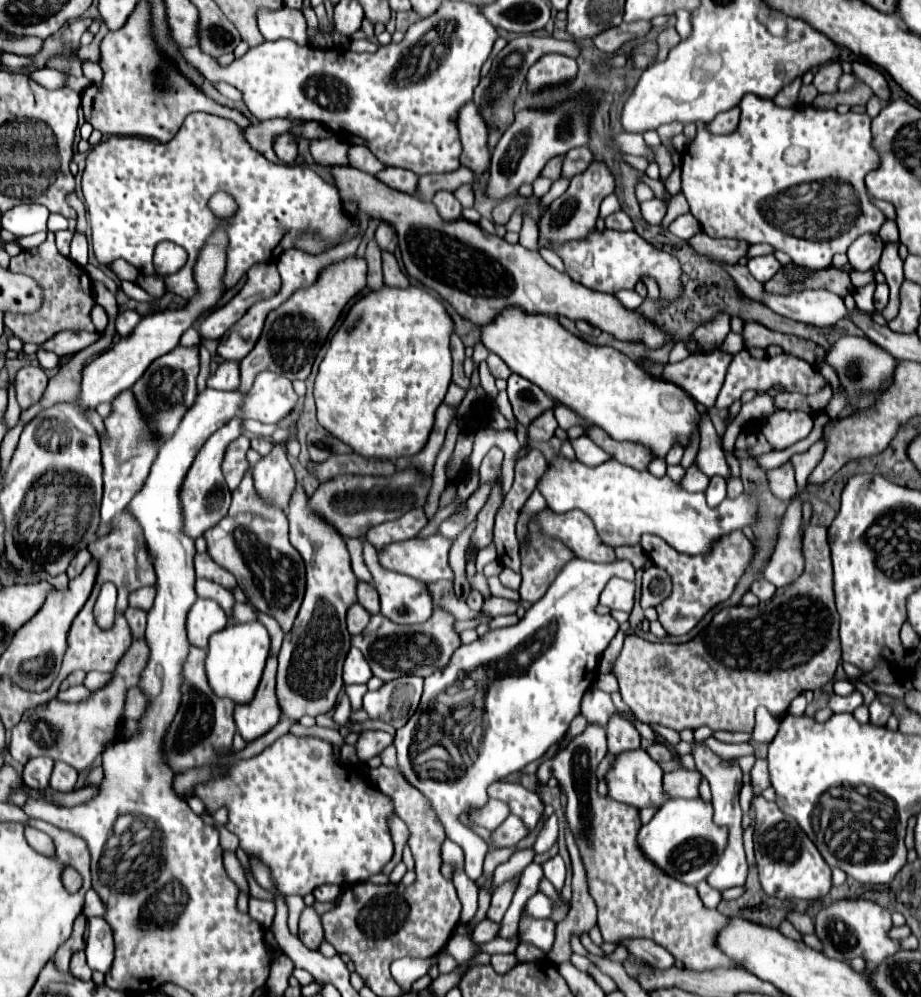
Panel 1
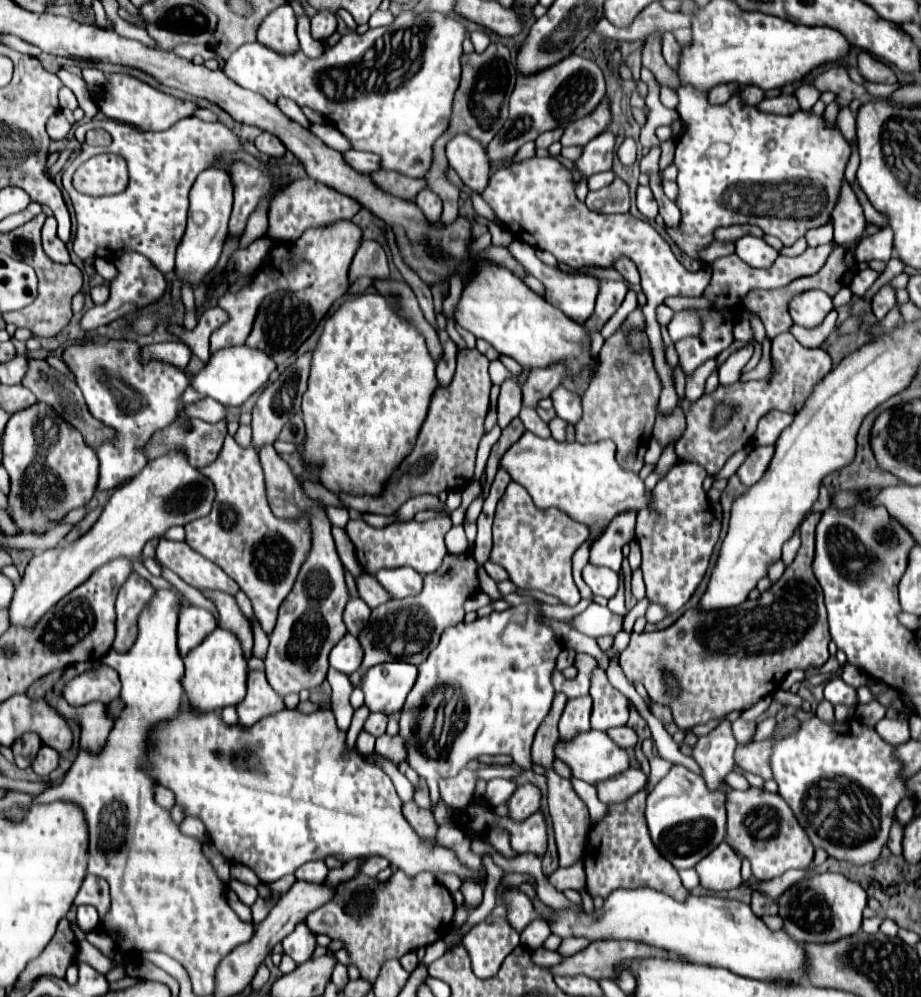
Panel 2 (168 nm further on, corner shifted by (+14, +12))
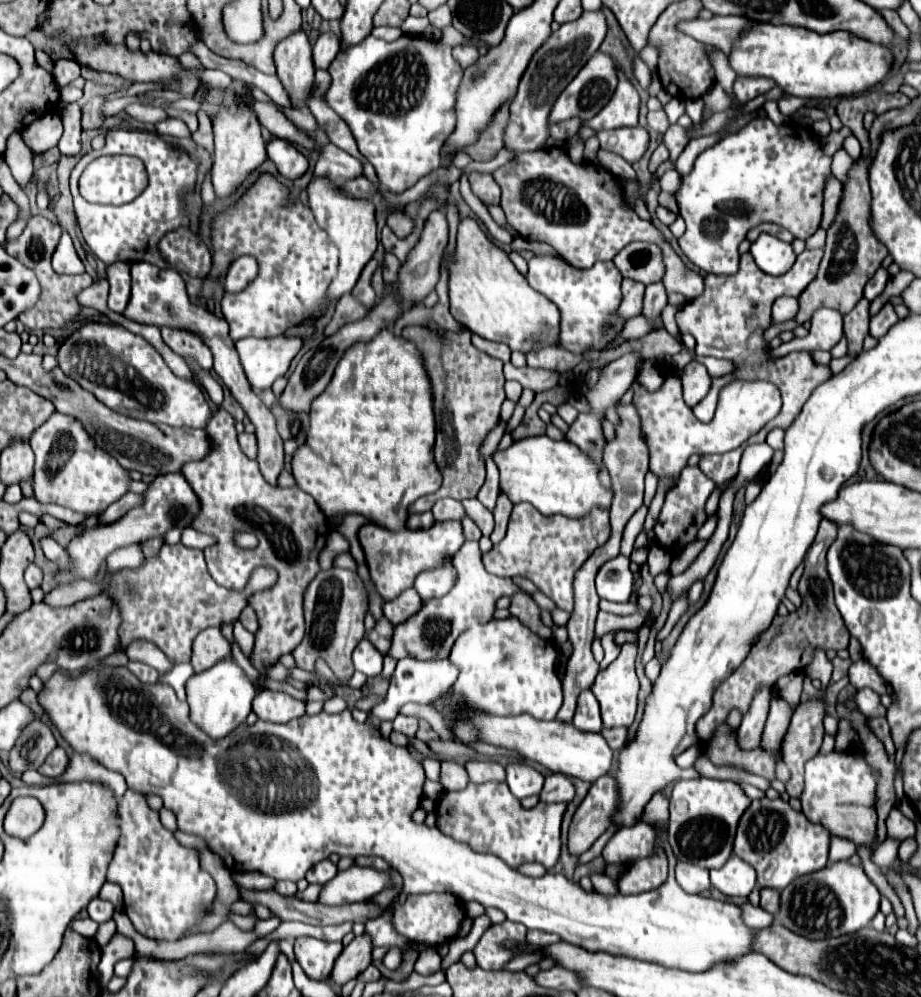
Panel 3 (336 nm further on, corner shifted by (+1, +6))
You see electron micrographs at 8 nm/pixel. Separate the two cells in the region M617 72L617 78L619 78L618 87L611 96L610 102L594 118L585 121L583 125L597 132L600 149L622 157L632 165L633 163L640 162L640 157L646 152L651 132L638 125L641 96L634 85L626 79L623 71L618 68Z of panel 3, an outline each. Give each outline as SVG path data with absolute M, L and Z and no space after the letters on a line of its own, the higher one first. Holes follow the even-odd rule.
M617 69L619 82L610 102L591 120L583 123L594 132L618 128L631 128L639 123L640 95L623 71Z
M640 125L597 132L600 149L612 152L633 164L646 152L651 132Z

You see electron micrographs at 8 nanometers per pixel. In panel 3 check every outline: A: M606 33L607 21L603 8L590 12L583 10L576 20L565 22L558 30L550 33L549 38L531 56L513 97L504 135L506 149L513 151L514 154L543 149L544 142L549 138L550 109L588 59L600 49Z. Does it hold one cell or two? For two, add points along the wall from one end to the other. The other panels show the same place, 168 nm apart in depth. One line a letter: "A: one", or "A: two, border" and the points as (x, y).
A: one

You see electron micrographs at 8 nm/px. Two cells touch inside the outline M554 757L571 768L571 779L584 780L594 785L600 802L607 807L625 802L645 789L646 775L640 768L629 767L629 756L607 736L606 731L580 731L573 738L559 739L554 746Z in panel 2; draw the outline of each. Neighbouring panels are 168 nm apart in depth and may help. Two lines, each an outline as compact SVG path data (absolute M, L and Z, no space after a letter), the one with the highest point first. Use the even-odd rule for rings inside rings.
M588 730L580 731L573 738L559 739L554 746L554 757L565 762L571 768L571 779L584 780L595 785L598 780L612 778L615 774L629 769L629 756L625 749L620 748L607 736L606 731Z
M629 767L612 778L598 780L594 788L597 790L600 802L609 807L627 801L629 797L645 789L645 786L646 775L644 772L640 768Z

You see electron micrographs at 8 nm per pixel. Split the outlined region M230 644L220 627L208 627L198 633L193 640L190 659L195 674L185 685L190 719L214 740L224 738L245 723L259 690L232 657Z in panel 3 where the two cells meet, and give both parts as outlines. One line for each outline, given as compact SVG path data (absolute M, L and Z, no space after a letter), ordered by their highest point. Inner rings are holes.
M208 627L193 640L190 663L194 672L204 672L217 662L231 656L230 642L220 627Z
M231 656L226 657L204 672L195 673L185 685L185 694L190 711L190 719L210 738L219 740L233 729L245 723L252 711L258 686L255 686Z

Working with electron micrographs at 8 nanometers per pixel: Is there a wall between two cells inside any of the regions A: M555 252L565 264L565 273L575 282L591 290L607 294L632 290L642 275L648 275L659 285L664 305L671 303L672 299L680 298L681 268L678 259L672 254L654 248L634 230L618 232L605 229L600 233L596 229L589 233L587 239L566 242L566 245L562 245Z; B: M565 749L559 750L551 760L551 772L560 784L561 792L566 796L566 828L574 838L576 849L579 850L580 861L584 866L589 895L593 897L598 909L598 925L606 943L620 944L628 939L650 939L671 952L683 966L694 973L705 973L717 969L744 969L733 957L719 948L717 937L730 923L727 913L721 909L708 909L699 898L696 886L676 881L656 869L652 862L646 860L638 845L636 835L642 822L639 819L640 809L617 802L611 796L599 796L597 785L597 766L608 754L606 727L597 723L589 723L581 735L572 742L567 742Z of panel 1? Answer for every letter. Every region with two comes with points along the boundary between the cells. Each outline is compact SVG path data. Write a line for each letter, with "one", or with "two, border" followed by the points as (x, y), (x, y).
A: one
B: one

